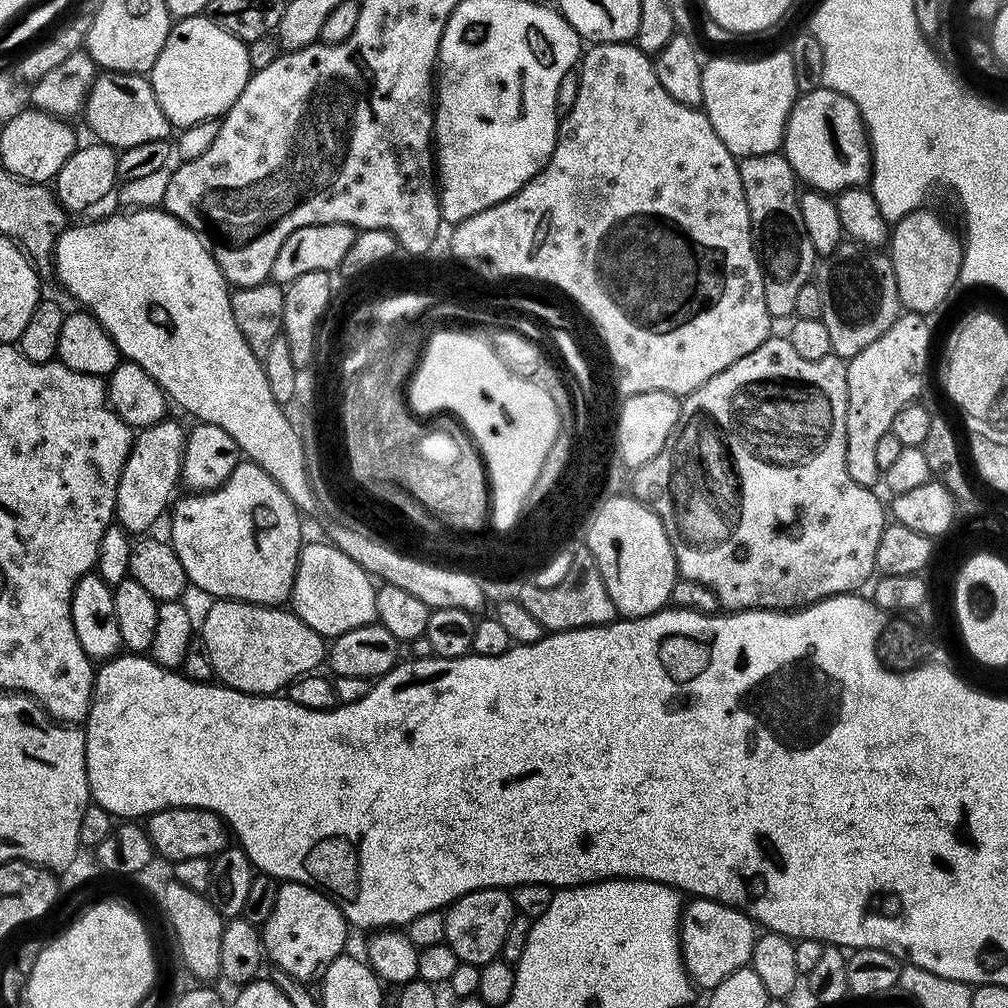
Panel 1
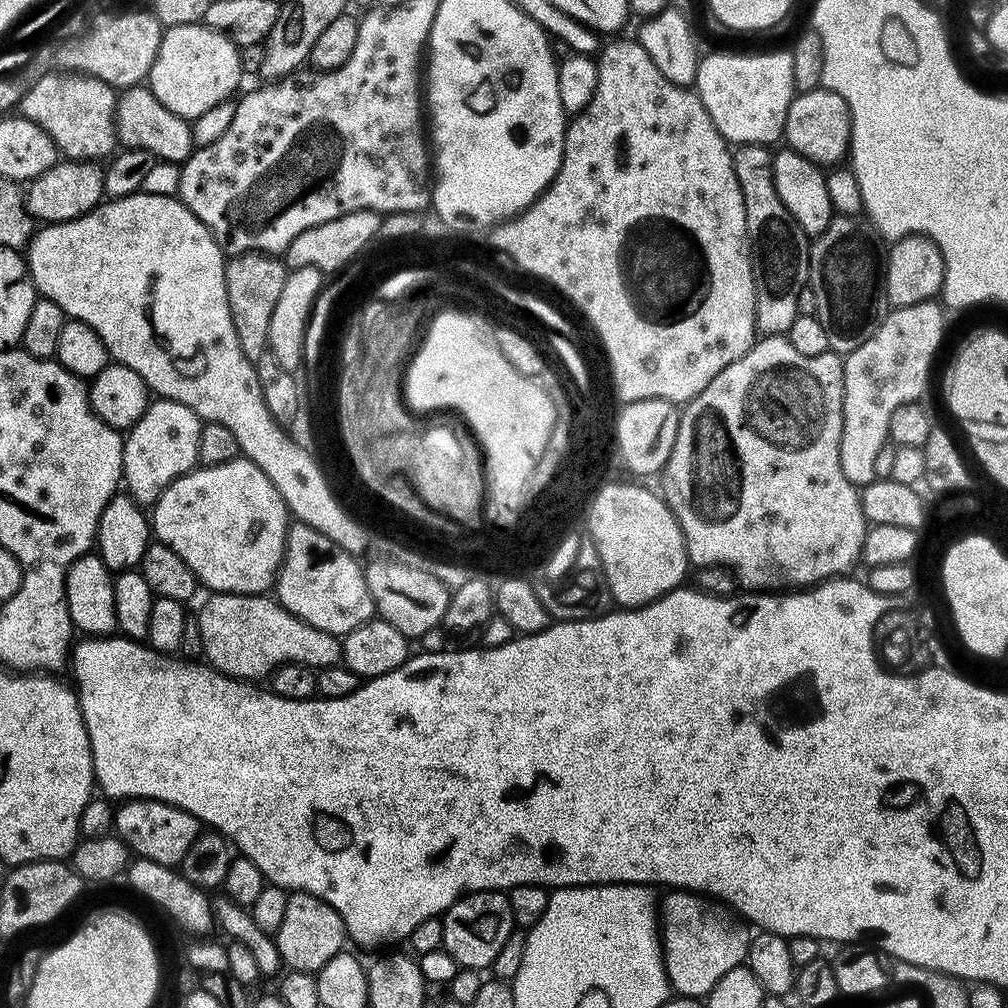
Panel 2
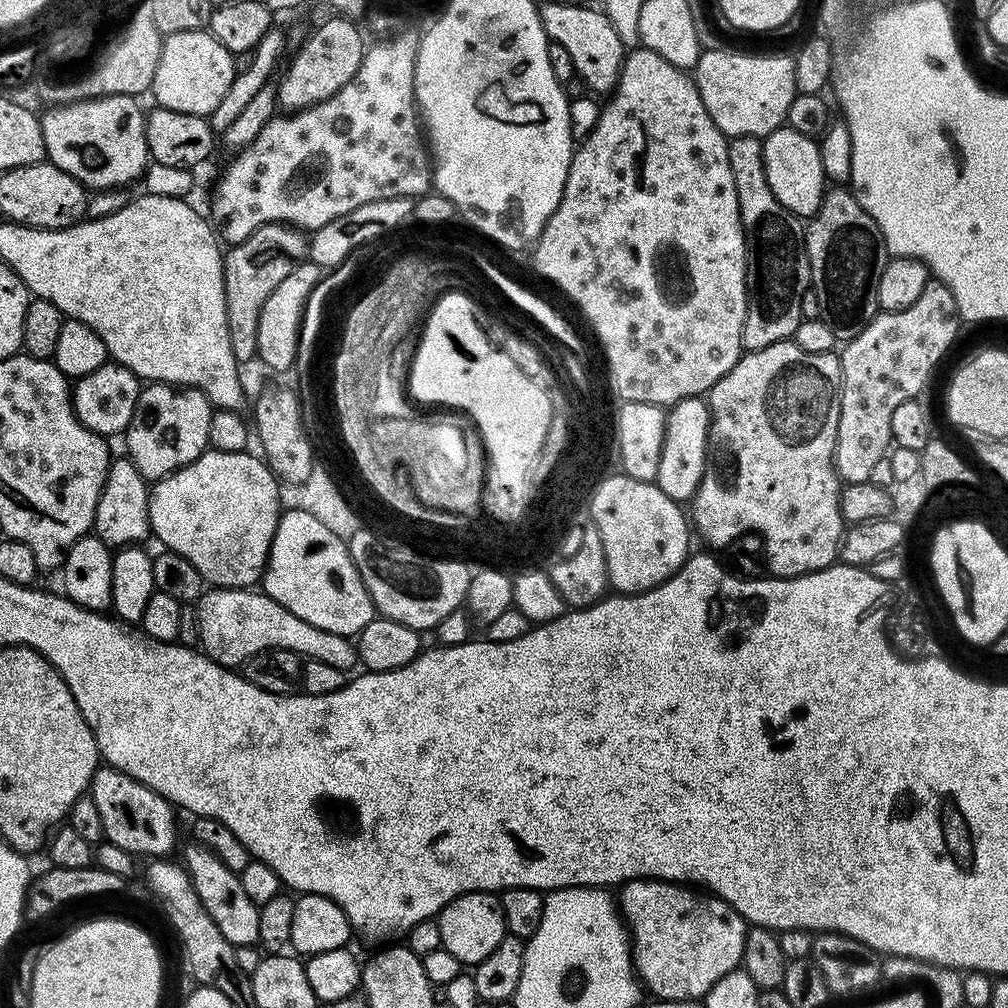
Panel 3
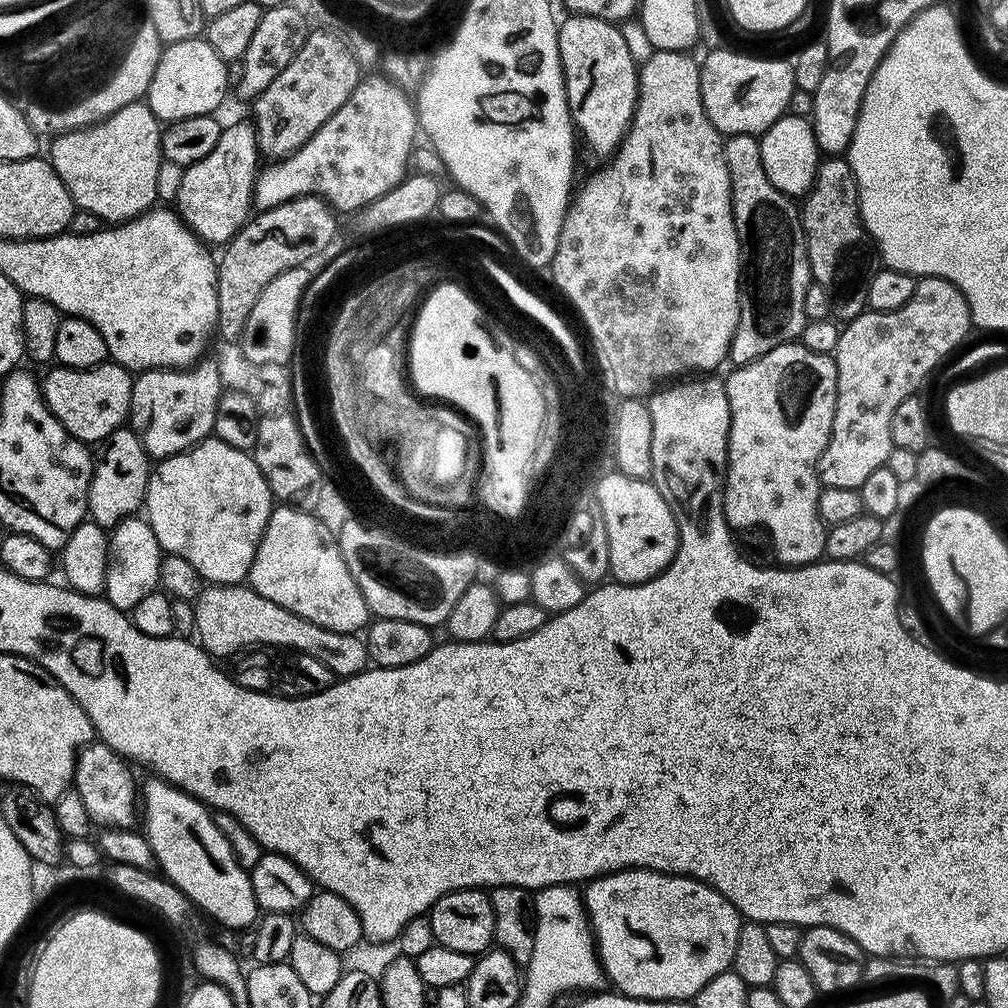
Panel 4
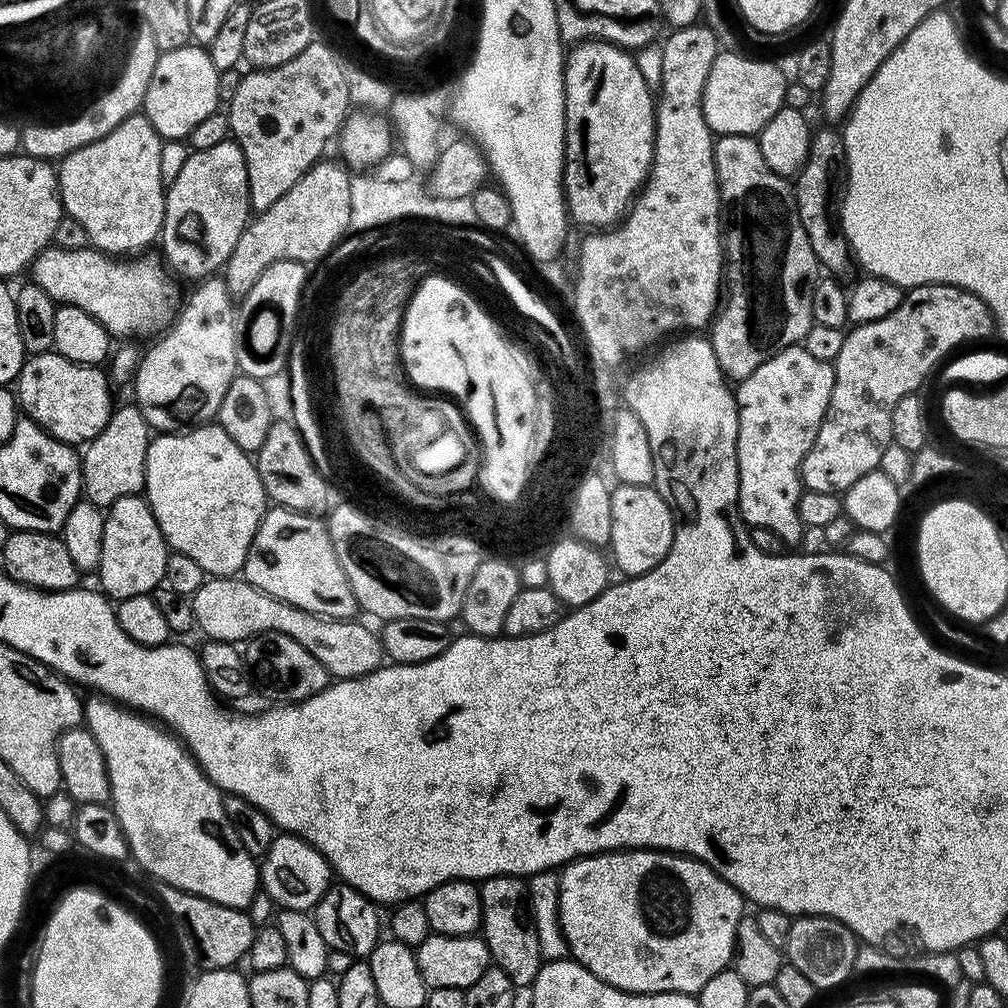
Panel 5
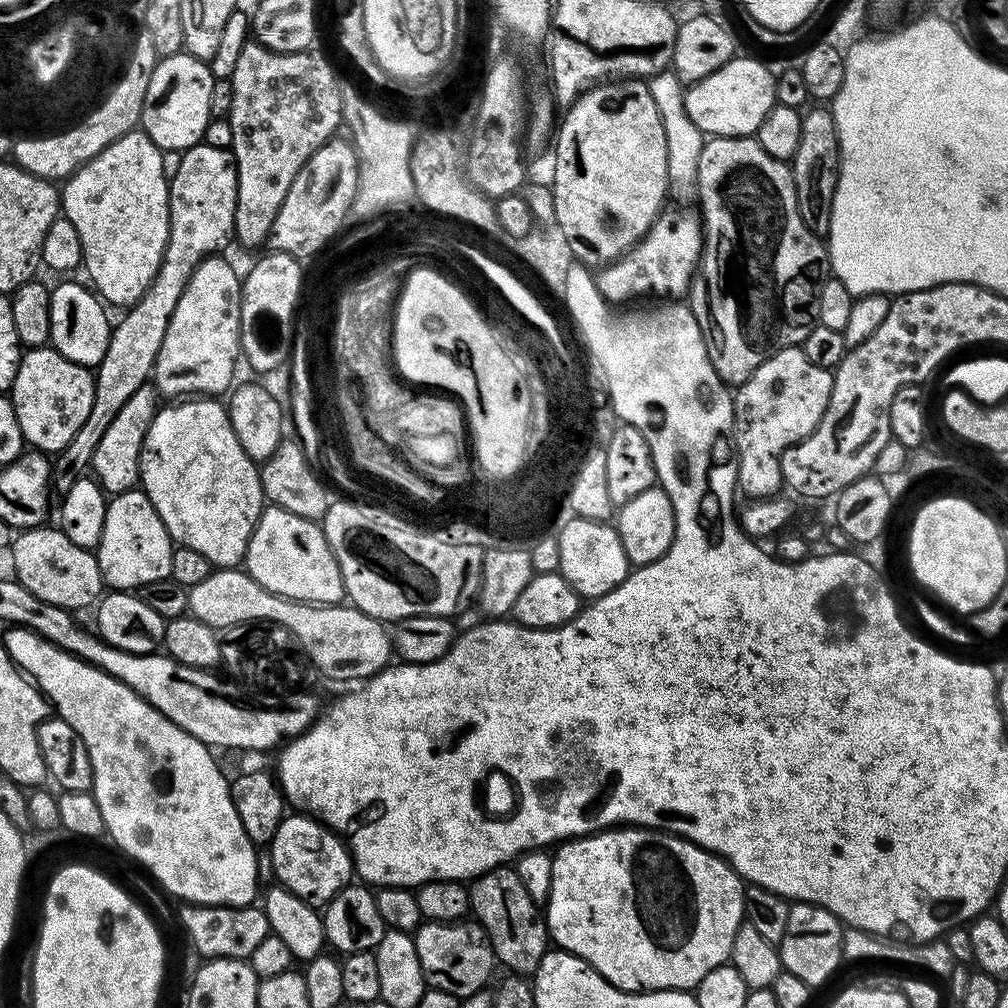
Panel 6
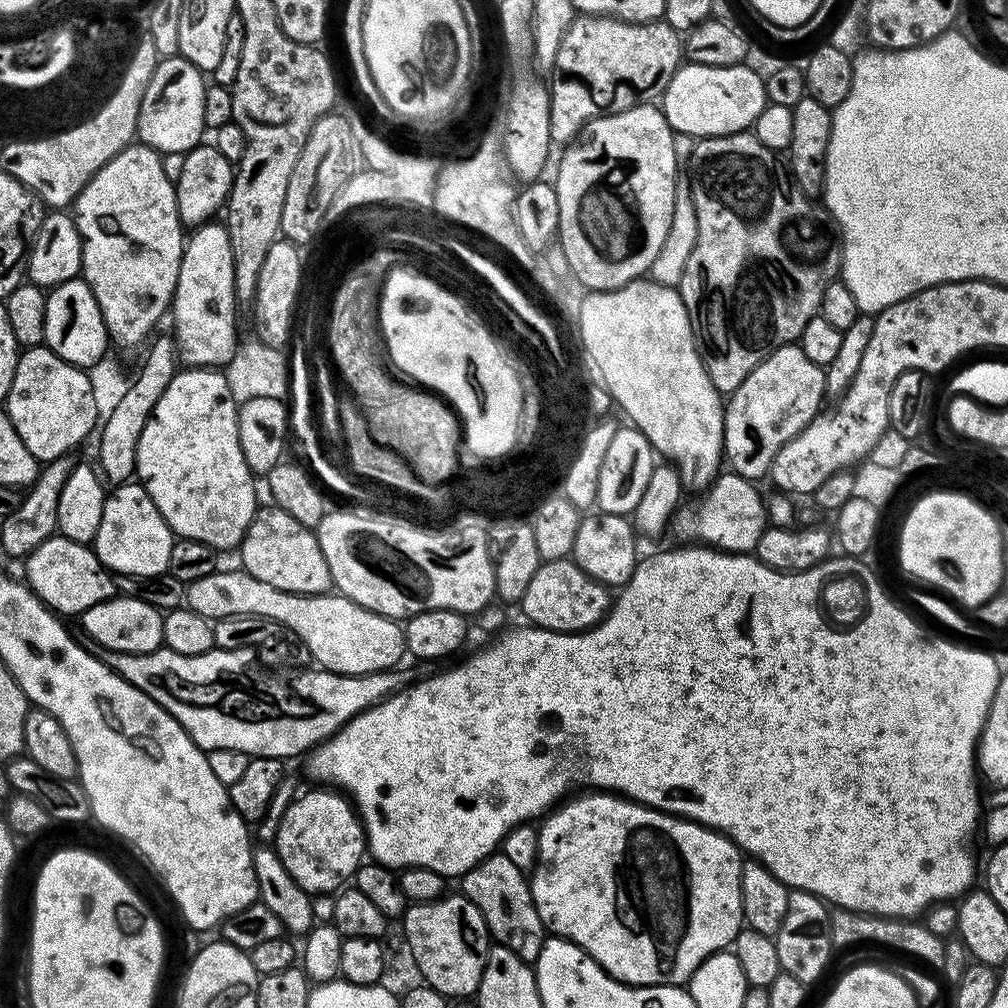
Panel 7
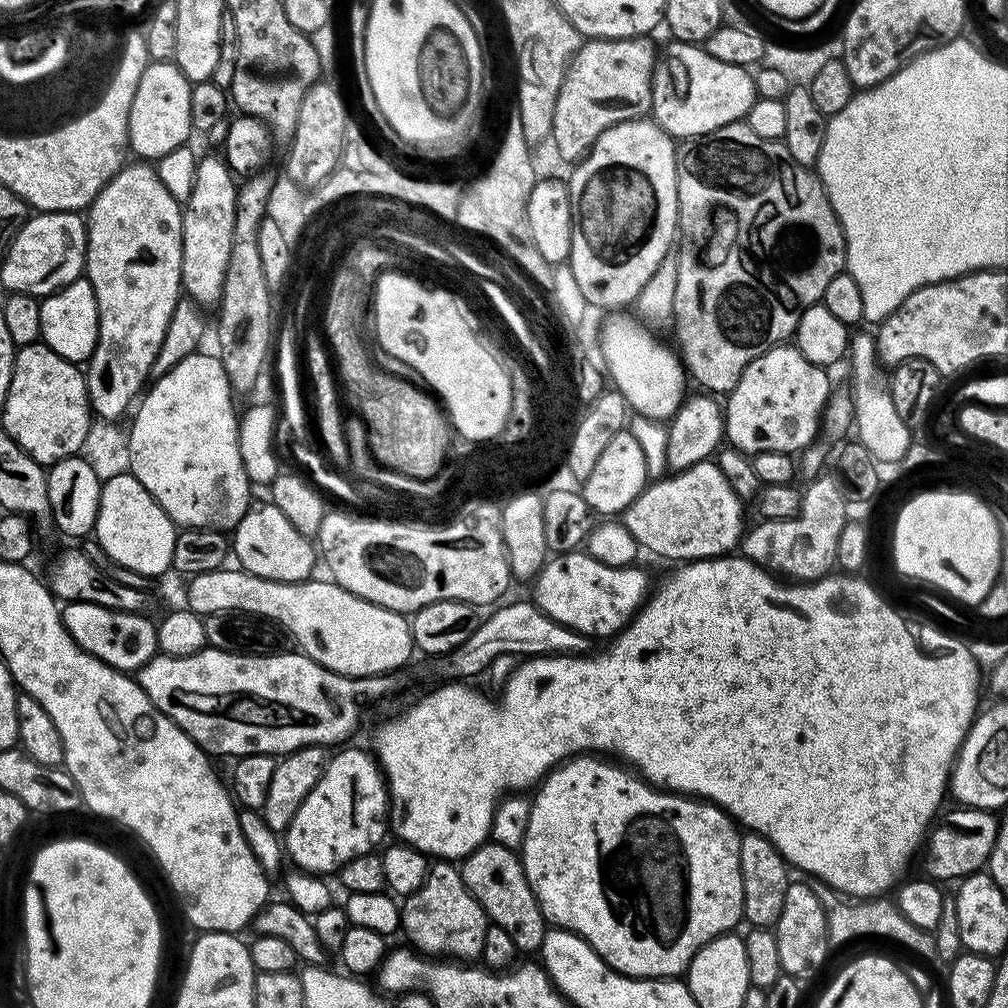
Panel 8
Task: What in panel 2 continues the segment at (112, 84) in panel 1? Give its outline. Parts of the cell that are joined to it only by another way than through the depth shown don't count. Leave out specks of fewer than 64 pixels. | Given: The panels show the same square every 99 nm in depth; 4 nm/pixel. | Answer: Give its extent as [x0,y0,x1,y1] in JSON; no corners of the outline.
[116,86,192,165]

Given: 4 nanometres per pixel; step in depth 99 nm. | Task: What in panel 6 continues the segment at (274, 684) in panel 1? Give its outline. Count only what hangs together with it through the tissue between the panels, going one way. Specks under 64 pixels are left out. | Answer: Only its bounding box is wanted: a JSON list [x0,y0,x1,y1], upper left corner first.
[187,567,394,682]

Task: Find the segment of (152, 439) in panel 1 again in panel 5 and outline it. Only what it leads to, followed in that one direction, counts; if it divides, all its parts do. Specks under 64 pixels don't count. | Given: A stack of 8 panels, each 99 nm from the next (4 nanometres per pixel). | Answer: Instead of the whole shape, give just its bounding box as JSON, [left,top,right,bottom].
[134,278,238,434]

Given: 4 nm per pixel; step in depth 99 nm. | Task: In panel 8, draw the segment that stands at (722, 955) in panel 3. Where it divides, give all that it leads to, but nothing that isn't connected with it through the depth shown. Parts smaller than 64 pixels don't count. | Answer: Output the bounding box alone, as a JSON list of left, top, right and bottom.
[522,754,744,980]

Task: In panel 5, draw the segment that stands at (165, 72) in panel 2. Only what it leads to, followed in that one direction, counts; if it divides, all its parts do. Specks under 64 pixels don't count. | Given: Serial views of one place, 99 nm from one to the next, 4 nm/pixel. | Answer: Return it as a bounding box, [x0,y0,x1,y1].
[142,46,221,140]

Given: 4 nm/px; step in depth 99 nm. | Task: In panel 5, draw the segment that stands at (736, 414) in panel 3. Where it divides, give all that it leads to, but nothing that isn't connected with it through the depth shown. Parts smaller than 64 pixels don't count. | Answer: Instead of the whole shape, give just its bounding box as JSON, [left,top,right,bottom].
[734,346,835,546]

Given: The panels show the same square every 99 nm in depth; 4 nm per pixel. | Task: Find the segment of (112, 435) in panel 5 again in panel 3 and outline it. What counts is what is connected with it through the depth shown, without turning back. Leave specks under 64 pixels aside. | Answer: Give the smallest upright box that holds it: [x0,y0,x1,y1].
[92,458,152,550]

